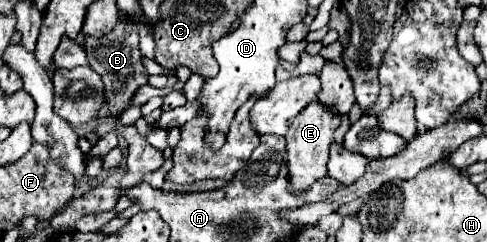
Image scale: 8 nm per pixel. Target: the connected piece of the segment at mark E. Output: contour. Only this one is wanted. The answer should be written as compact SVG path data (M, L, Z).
M312 102L310 106L306 106L290 122L290 130L286 134L286 152L288 152L286 164L290 170L290 190L294 190L294 194L308 190L312 186L312 182L326 176L328 150L330 150L330 144L334 142L332 134L338 126L340 126L340 114L328 110L320 102Z

